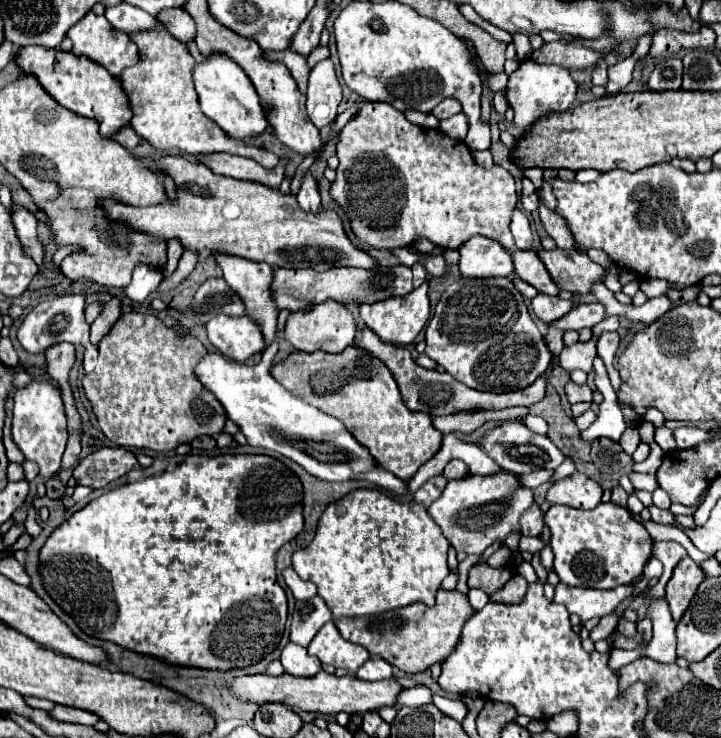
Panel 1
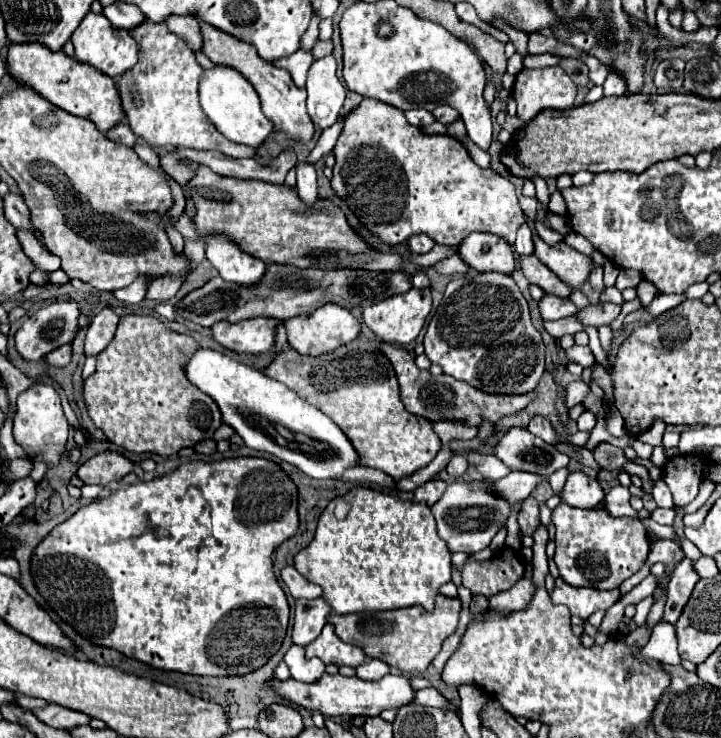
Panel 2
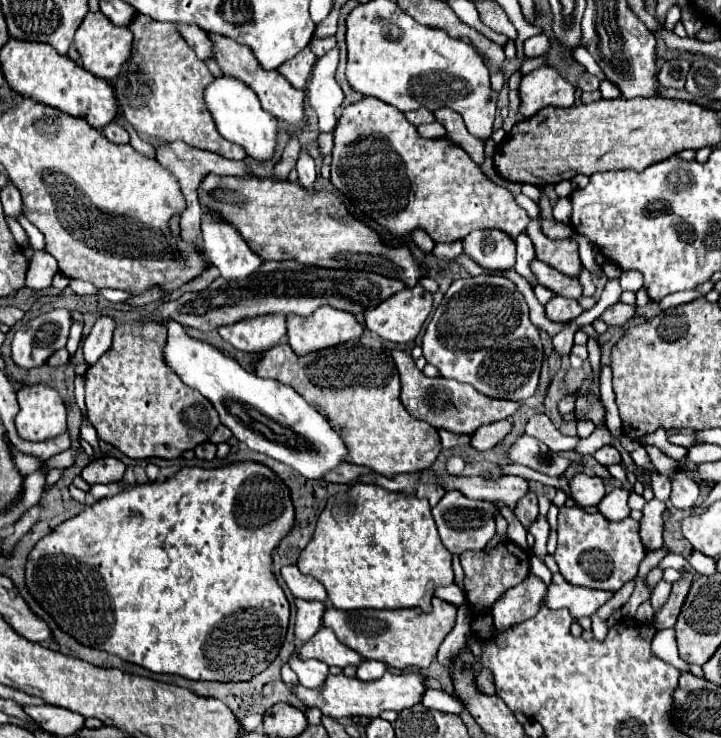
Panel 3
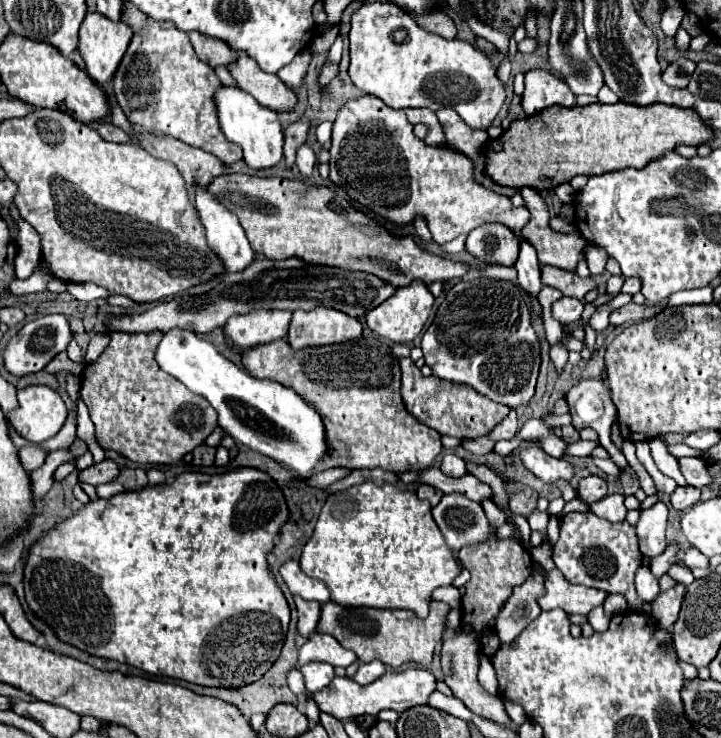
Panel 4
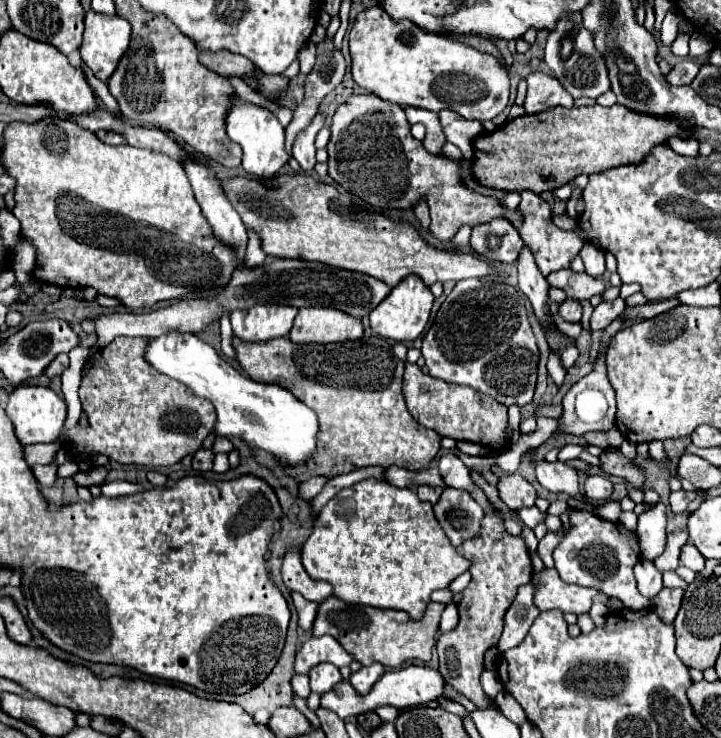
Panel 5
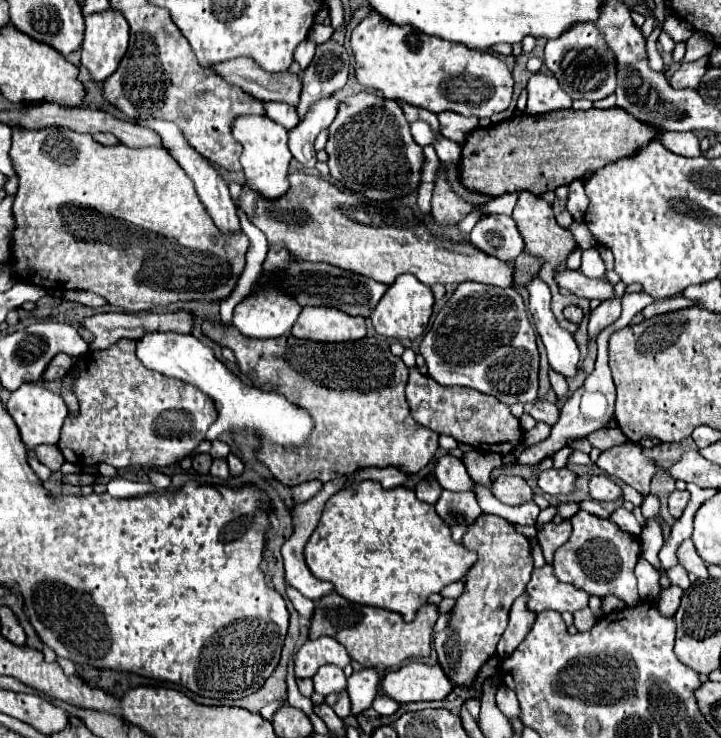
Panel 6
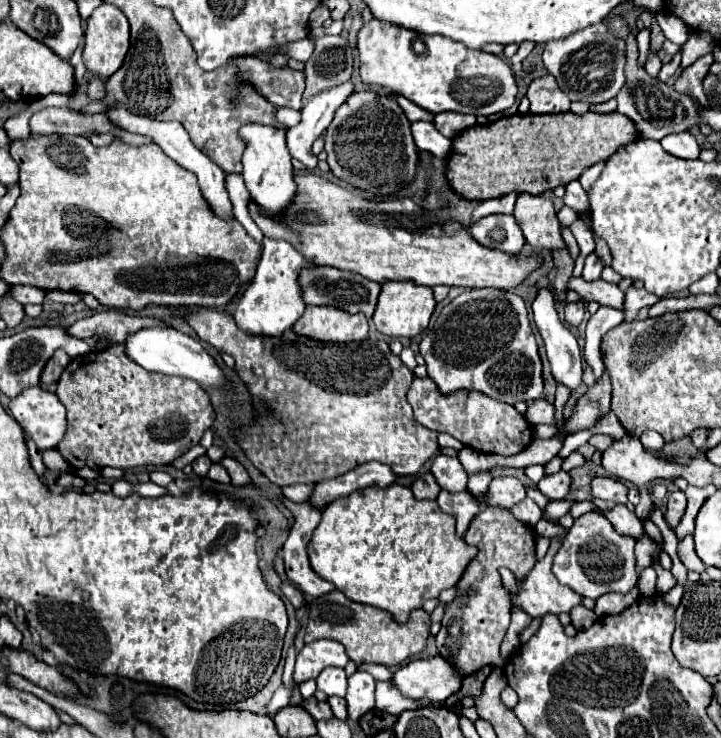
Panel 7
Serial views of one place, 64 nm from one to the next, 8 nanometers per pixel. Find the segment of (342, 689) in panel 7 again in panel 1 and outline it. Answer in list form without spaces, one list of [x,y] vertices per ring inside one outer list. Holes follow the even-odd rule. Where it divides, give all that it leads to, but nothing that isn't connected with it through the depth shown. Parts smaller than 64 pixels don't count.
[[[292,642],[282,650],[280,660],[282,660],[288,674],[300,676],[300,678],[316,676],[322,670],[322,664],[320,664],[318,658],[308,656],[304,646],[298,646],[298,644],[292,644]]]

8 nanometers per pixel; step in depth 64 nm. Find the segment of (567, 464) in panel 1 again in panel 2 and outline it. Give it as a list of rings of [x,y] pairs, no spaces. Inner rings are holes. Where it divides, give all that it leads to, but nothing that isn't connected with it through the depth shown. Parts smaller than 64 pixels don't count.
[[[562,468],[562,470],[558,470],[558,472],[554,472],[554,474],[550,476],[550,484],[552,484],[552,490],[554,490],[556,496],[562,494],[564,482],[566,482],[566,476],[568,476],[568,474],[570,474],[570,472],[568,472],[566,468]]]

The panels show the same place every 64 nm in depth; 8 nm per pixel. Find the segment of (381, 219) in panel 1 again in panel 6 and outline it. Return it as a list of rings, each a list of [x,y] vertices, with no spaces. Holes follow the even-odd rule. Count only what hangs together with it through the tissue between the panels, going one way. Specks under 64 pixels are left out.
[[[360,92],[346,98],[328,128],[328,166],[330,174],[346,188],[370,200],[402,198],[420,186],[422,148],[410,134],[410,124],[398,102],[386,100],[376,92]],[[438,170],[438,178],[436,178],[436,186],[434,186],[434,196],[432,196],[432,216],[436,218],[436,222],[442,224],[442,226],[452,226],[452,224],[458,224],[472,210],[474,210],[474,206],[462,202],[450,190],[444,172]]]

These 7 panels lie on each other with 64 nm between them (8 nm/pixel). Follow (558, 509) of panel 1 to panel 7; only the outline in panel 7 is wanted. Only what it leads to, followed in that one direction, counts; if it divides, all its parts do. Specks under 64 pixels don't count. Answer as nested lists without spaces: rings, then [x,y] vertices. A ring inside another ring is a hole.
[[[590,512],[574,520],[574,526],[568,530],[562,548],[554,556],[552,572],[560,584],[572,588],[584,598],[600,598],[606,592],[628,592],[634,588],[638,576],[634,568],[634,544],[630,536],[620,536],[604,514]]]

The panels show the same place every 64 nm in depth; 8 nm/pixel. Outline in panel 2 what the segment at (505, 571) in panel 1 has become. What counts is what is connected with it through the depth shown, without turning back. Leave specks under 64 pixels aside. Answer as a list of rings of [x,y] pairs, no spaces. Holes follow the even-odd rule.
[[[504,546],[490,560],[476,560],[468,556],[462,568],[462,584],[472,594],[482,594],[484,598],[492,598],[500,590],[512,588],[524,576],[524,556]]]

